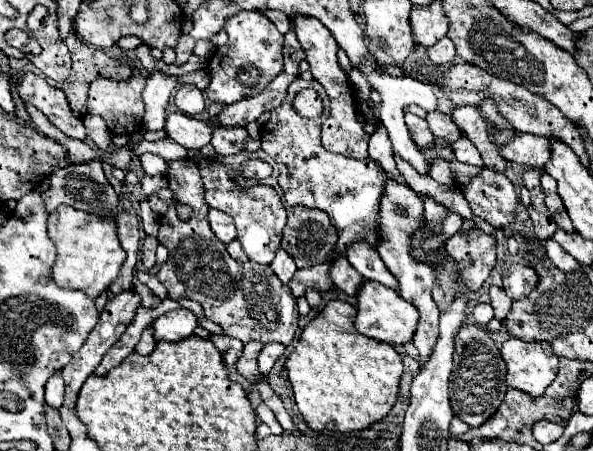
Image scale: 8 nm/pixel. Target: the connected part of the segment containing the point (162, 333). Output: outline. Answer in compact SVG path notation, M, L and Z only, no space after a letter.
M172 310L162 316L158 316L152 322L154 340L166 340L166 342L178 342L182 338L188 338L198 324L198 318L190 310Z

